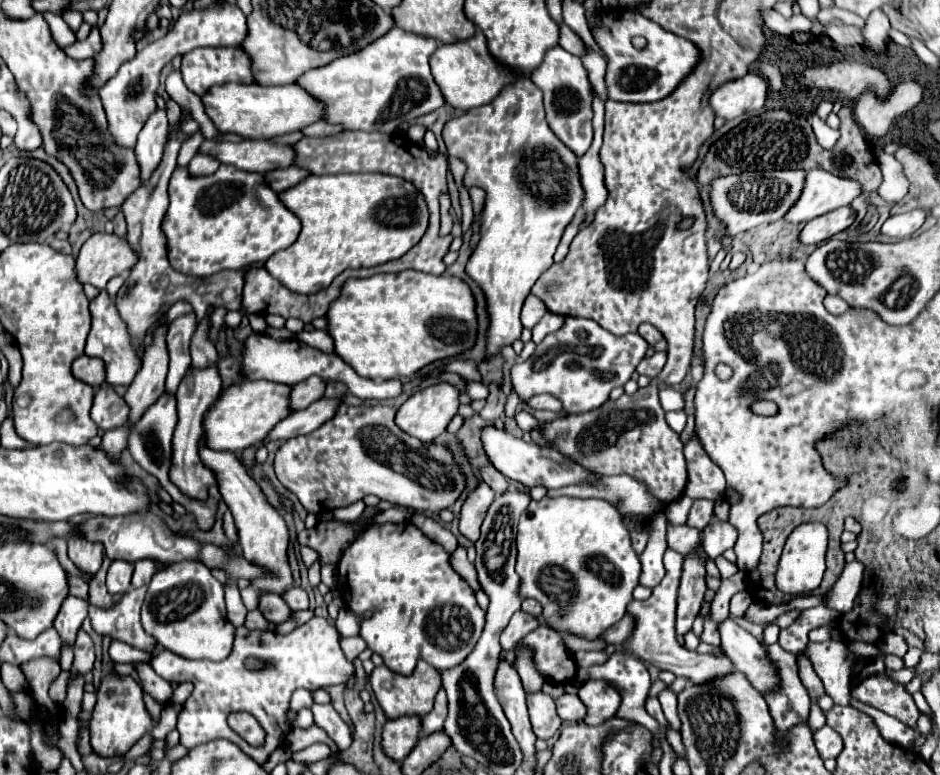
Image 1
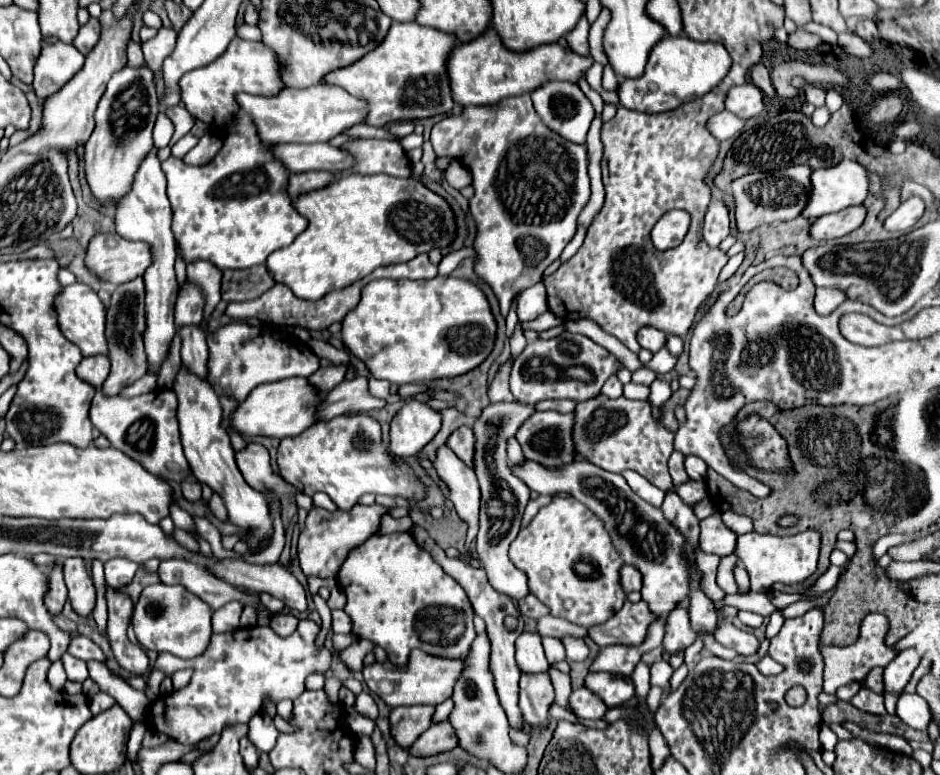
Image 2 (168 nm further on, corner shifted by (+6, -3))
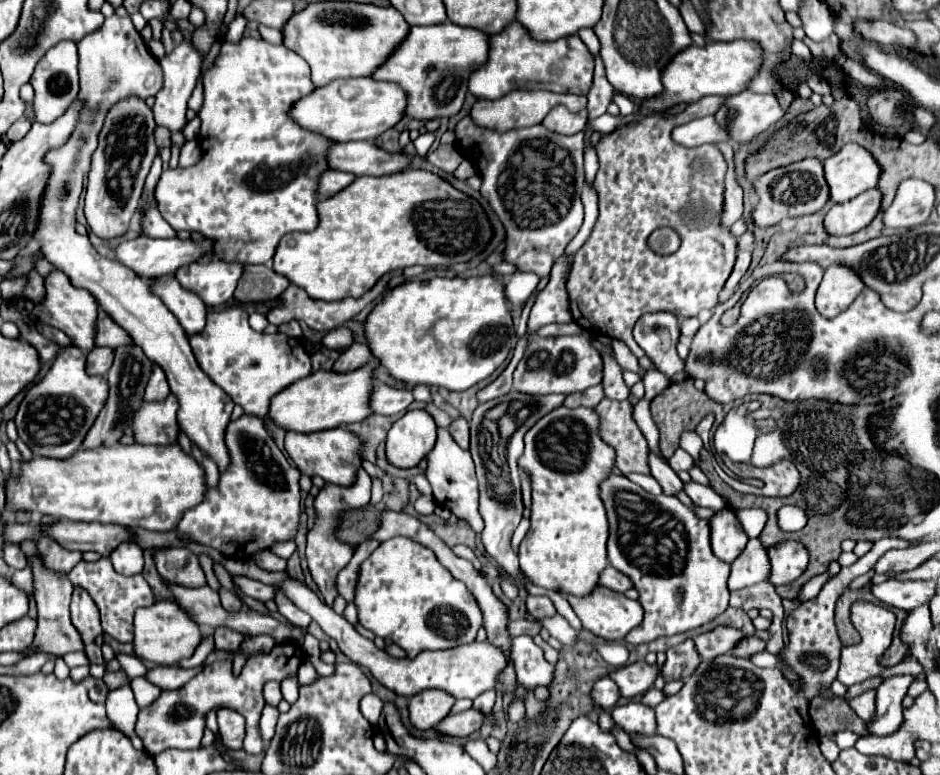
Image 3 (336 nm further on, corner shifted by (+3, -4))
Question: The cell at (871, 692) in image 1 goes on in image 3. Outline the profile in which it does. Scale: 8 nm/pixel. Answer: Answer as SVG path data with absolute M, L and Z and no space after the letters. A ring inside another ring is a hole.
M869 690L869 692L863 692L861 696L849 700L849 706L855 710L855 714L861 718L861 720L869 720L871 714L875 712L875 692Z

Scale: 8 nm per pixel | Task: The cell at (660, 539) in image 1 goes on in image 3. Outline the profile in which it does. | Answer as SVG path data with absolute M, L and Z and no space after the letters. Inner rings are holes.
M607 566L607 568L601 572L599 584L605 586L605 588L611 588L611 590L615 590L615 592L625 592L625 590L633 588L633 586L631 586L631 580L629 580L625 574L621 574L619 570L615 570L613 566Z

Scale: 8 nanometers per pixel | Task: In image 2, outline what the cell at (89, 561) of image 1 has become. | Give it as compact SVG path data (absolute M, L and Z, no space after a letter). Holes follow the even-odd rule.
M80 557L64 559L62 569L64 569L64 581L68 587L68 599L72 603L72 609L78 615L92 613L94 601L96 601L96 591L92 585L92 577L86 569L86 561Z

